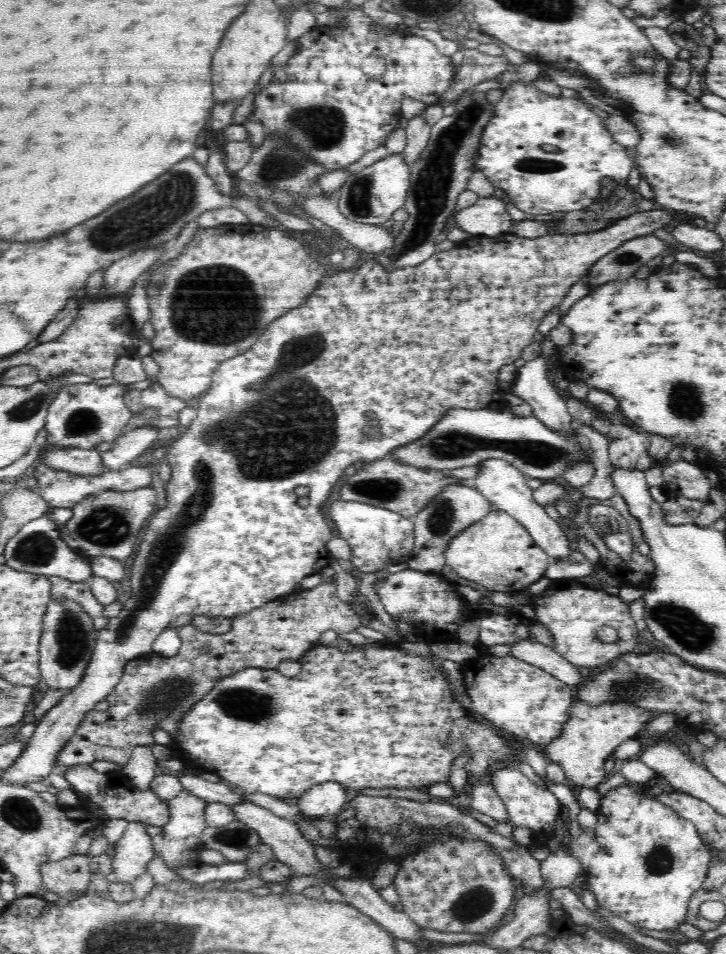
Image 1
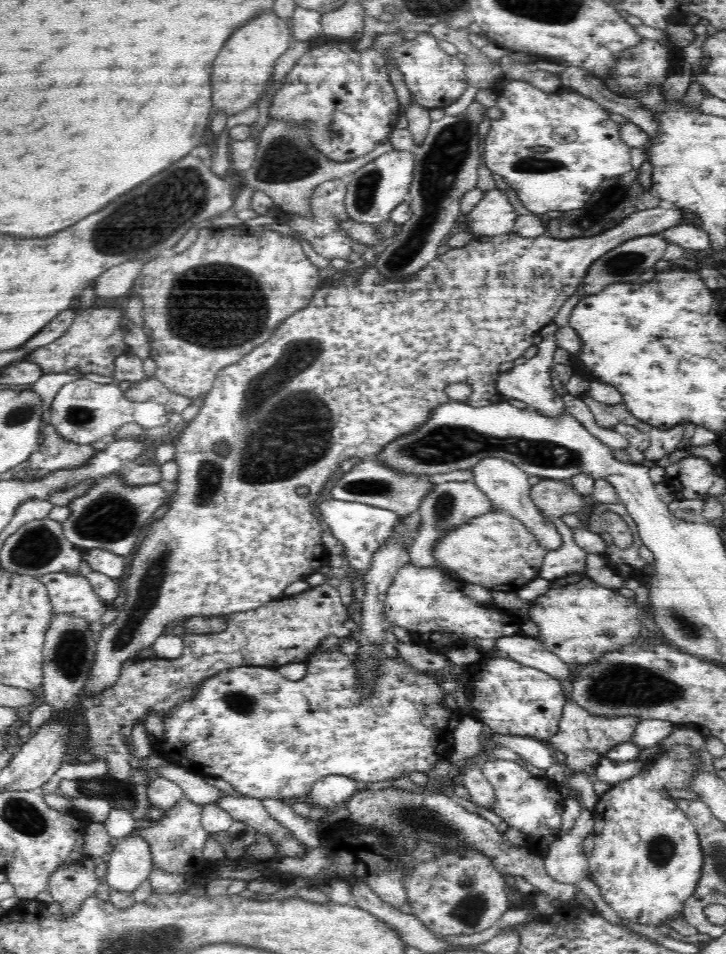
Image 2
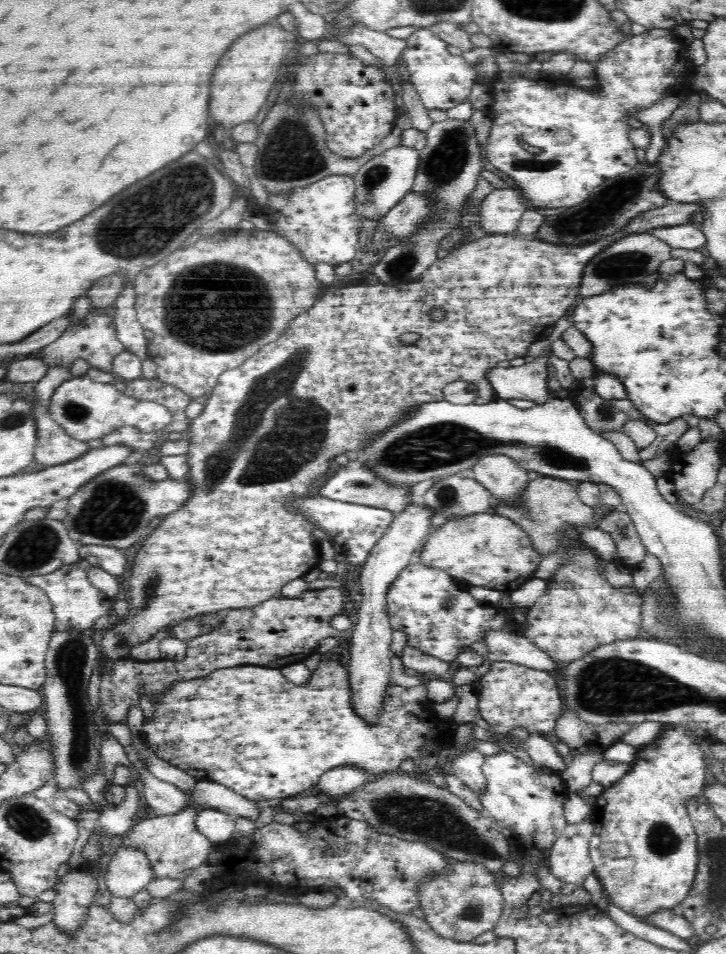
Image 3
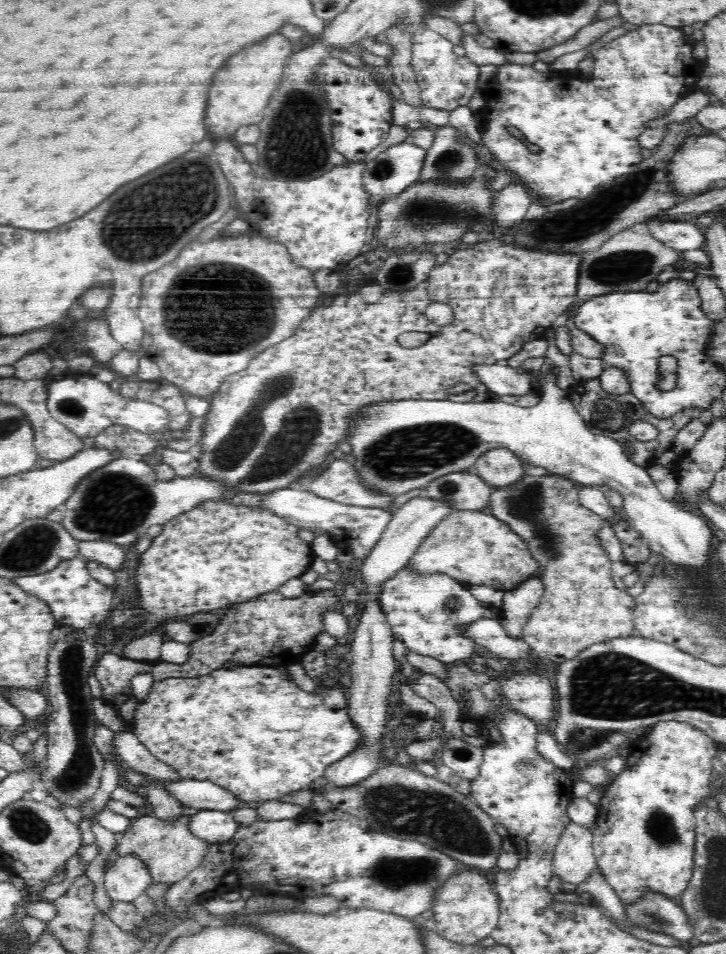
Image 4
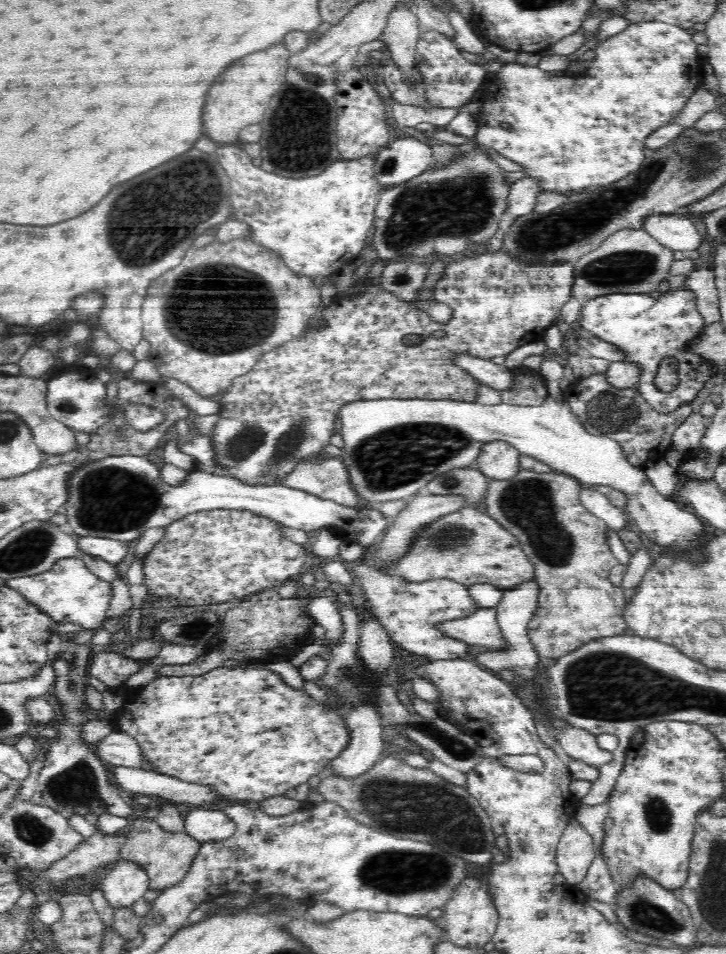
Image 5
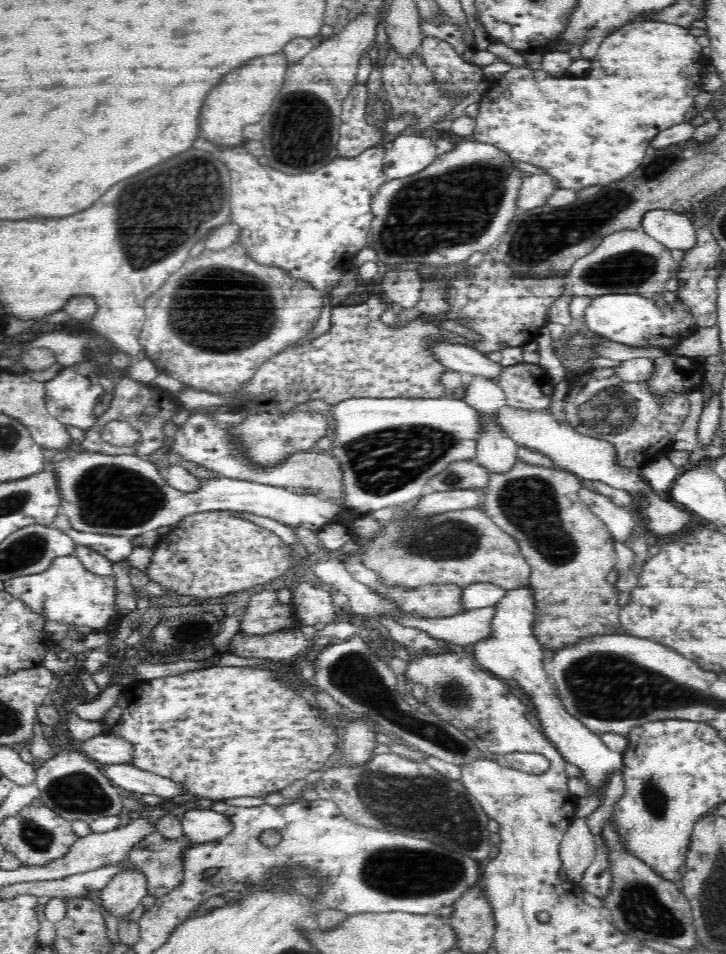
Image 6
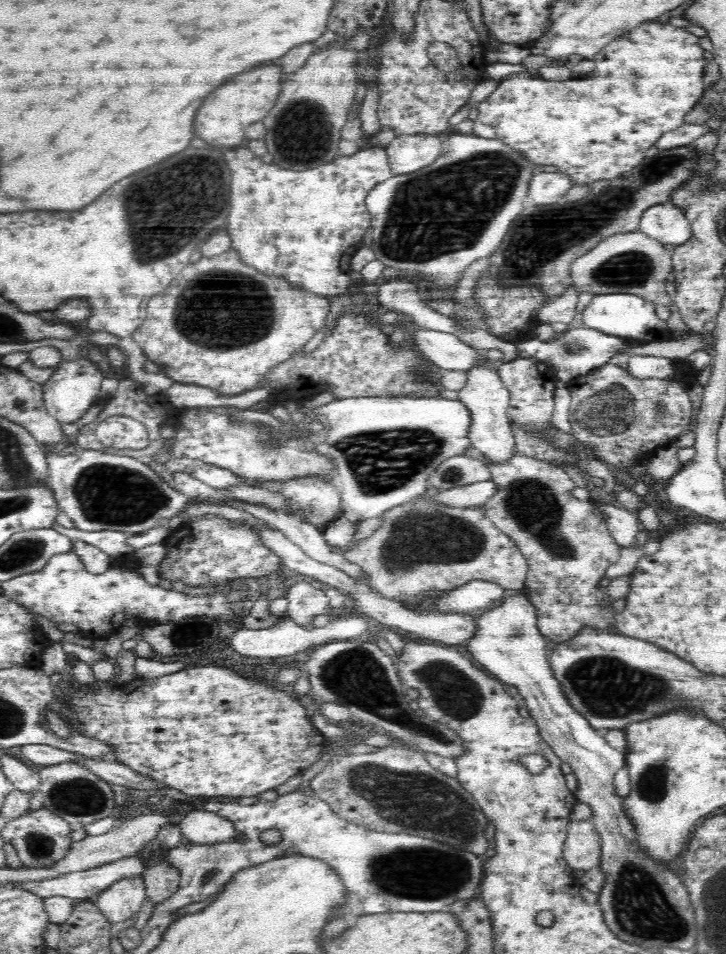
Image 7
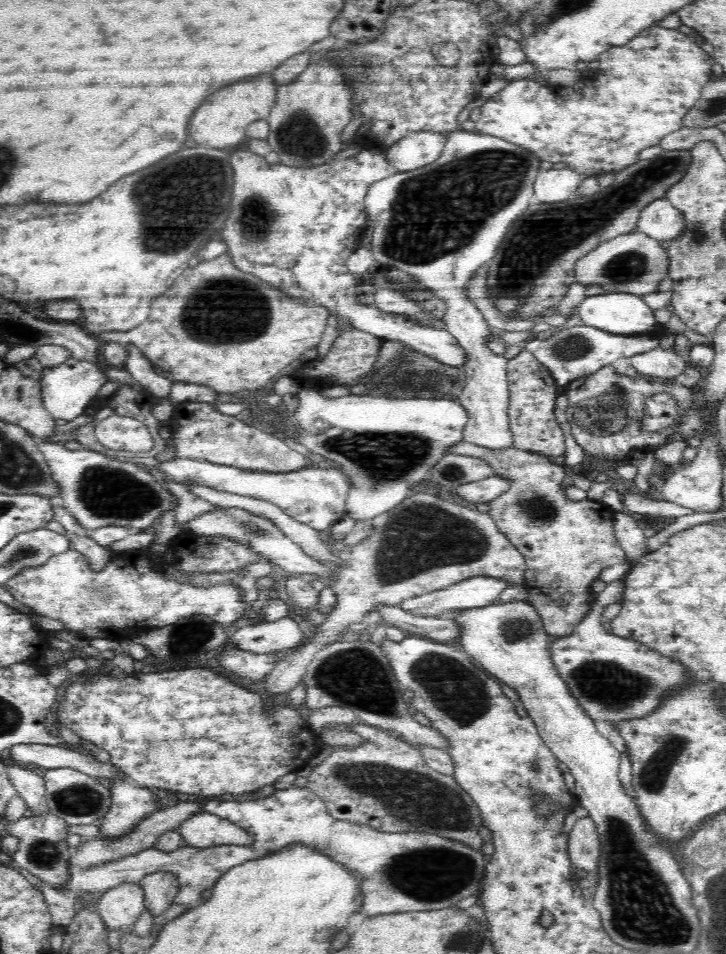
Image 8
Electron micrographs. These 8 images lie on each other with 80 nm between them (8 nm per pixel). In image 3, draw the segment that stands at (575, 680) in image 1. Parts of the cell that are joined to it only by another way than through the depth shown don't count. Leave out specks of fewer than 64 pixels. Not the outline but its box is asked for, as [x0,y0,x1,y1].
[483,629,556,672]

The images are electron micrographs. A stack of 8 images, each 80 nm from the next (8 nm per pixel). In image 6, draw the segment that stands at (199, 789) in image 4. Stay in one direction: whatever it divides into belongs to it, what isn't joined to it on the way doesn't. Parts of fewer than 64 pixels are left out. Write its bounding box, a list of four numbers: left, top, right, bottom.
[100,763,187,799]

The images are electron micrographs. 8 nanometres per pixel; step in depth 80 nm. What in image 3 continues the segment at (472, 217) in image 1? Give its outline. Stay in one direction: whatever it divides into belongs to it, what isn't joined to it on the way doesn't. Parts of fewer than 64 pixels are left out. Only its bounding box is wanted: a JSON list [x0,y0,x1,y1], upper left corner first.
[475,188,528,234]

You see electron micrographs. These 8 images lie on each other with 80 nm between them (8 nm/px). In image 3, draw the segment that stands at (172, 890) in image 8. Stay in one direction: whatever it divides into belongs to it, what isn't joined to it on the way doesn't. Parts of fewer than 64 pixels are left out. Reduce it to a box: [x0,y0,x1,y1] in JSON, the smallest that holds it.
[121,804,212,880]

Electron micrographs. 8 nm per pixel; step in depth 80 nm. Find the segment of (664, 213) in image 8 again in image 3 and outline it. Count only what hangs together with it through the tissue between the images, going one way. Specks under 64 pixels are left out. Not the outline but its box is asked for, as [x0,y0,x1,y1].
[650,223,706,250]

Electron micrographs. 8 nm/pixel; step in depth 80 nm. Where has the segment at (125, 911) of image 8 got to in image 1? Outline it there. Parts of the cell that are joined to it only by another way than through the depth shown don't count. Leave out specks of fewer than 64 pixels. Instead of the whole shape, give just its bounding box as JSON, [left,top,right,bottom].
[108,745,156,883]

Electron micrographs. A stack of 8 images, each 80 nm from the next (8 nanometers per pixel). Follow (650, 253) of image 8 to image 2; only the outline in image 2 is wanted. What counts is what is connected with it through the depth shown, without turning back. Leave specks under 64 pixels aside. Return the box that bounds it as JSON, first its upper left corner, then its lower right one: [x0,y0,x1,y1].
[580,234,668,295]

